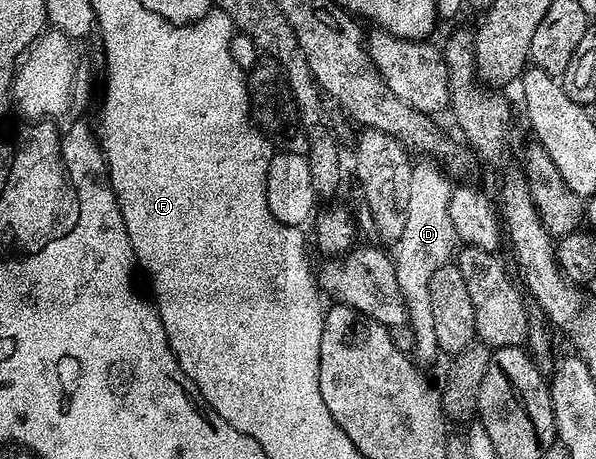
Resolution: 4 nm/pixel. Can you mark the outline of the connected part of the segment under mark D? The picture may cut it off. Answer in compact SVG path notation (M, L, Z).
M419 161L412 166L409 181L409 209L405 209L405 233L401 233L397 246L393 251L397 285L401 285L401 293L405 297L407 306L407 323L413 329L416 344L434 345L437 333L433 330L433 308L429 302L429 281L433 273L441 269L441 265L452 262L457 251L457 240L453 229L453 220L449 217L449 199L453 190L453 179L442 166L435 163Z

